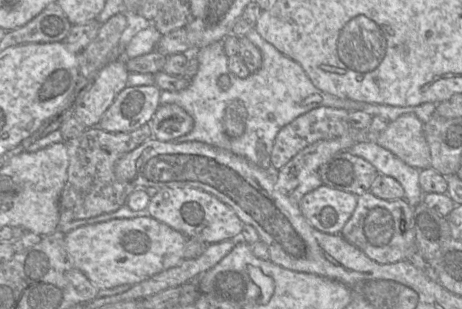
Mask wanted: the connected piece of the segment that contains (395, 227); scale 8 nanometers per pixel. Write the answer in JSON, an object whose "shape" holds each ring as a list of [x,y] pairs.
{"shape":[[[370,191],[363,193],[358,196],[357,206],[340,235],[377,263],[389,264],[405,260],[406,251],[415,244],[413,208],[405,198],[386,200],[376,197]]]}

